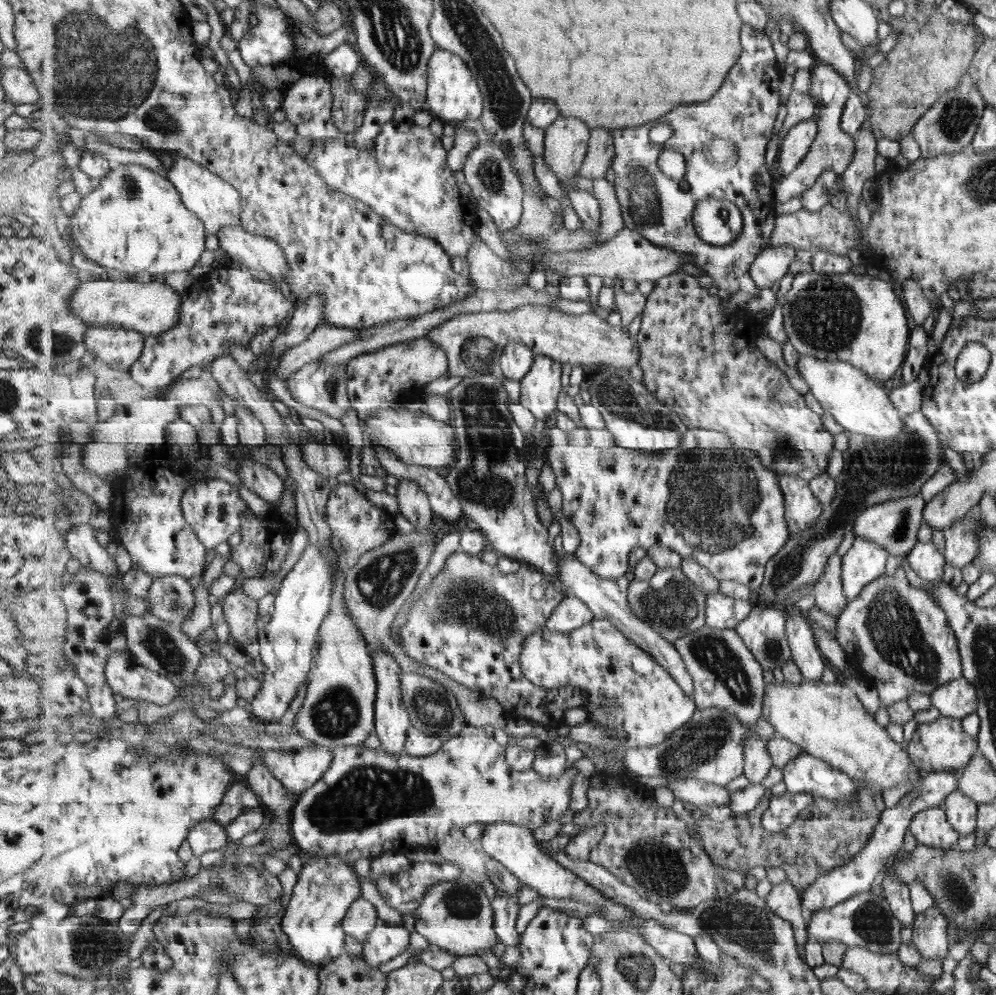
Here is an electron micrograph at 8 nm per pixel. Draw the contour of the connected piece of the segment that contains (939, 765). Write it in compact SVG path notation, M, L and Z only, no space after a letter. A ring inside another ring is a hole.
M941 716L931 723L917 724L906 746L911 764L922 770L923 774L959 770L974 759L977 750L977 738L961 730L959 719Z

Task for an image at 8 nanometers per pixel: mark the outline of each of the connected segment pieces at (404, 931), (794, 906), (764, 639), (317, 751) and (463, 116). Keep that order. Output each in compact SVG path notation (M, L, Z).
M377 924L369 933L363 958L373 967L401 956L411 944L411 929L405 925Z
M790 880L775 885L766 897L767 906L773 909L780 917L794 924L798 947L803 955L803 946L807 942L808 919L804 917L804 908L801 906L801 892L791 884Z
M783 607L754 610L736 626L736 631L749 650L764 668L775 670L792 660L792 650L787 638Z
M318 745L295 750L259 750L259 759L265 762L267 770L296 797L323 779L333 764L333 756L333 751Z
M438 49L430 58L428 74L428 111L444 123L479 119L484 111L484 98L473 70L461 56Z

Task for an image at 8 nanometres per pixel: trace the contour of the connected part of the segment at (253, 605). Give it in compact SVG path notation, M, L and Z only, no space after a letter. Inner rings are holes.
M233 592L220 598L224 618L229 626L229 634L242 648L246 644L258 642L258 632L262 625L257 625L259 604L241 592Z

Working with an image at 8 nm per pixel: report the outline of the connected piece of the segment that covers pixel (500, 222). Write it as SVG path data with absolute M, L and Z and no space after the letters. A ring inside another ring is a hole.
M492 141L479 143L471 151L463 172L473 196L478 200L479 206L485 208L497 223L501 236L503 231L517 227L524 213L524 199L527 193L503 149Z

